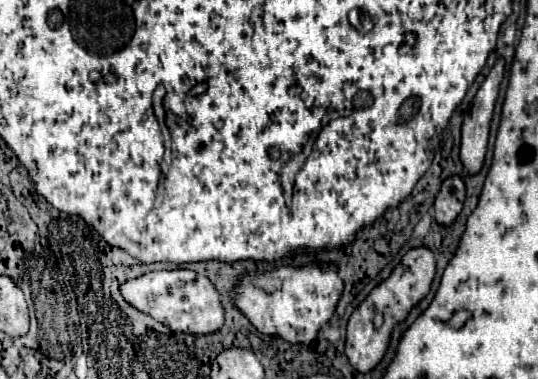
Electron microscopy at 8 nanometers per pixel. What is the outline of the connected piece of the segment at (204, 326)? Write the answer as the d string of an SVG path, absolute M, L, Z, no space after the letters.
M162 270L148 272L134 280L128 280L120 286L120 292L128 304L138 308L144 314L150 314L154 320L162 322L170 330L184 334L214 334L224 324L224 308L220 304L220 292L216 286L202 274L194 270Z

